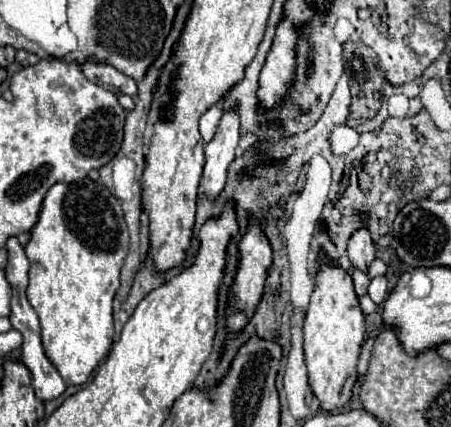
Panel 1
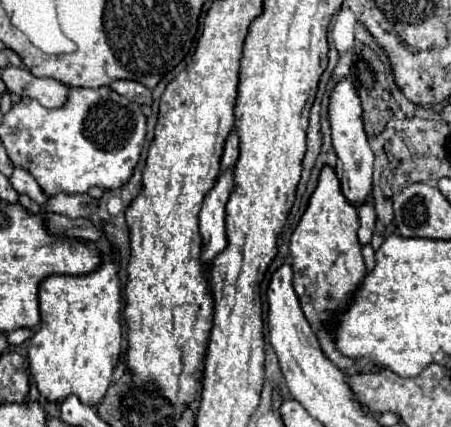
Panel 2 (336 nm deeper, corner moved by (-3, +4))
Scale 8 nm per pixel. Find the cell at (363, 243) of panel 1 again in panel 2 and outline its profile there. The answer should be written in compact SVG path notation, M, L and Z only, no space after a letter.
M342 80L340 84L336 84L336 88L332 90L330 96L330 126L332 126L332 144L336 150L336 156L340 160L340 186L342 186L342 194L346 196L346 200L360 208L370 192L372 192L372 160L374 160L374 152L368 146L366 140L366 132L362 126L362 108L360 108L360 98L356 94L356 90L352 88L352 84L348 80Z

